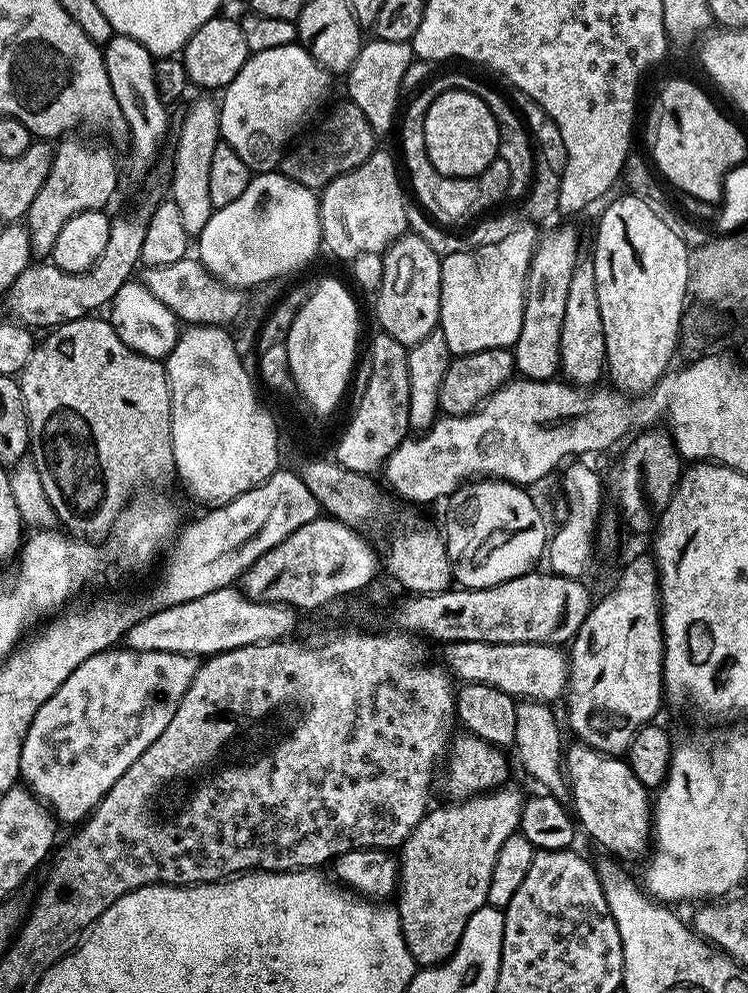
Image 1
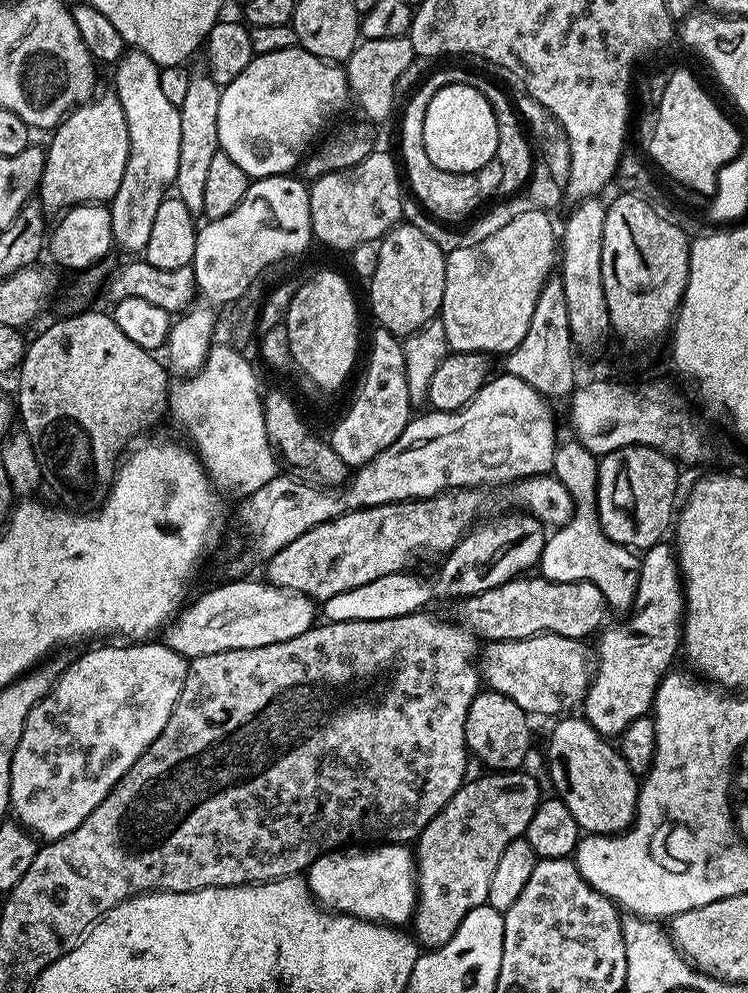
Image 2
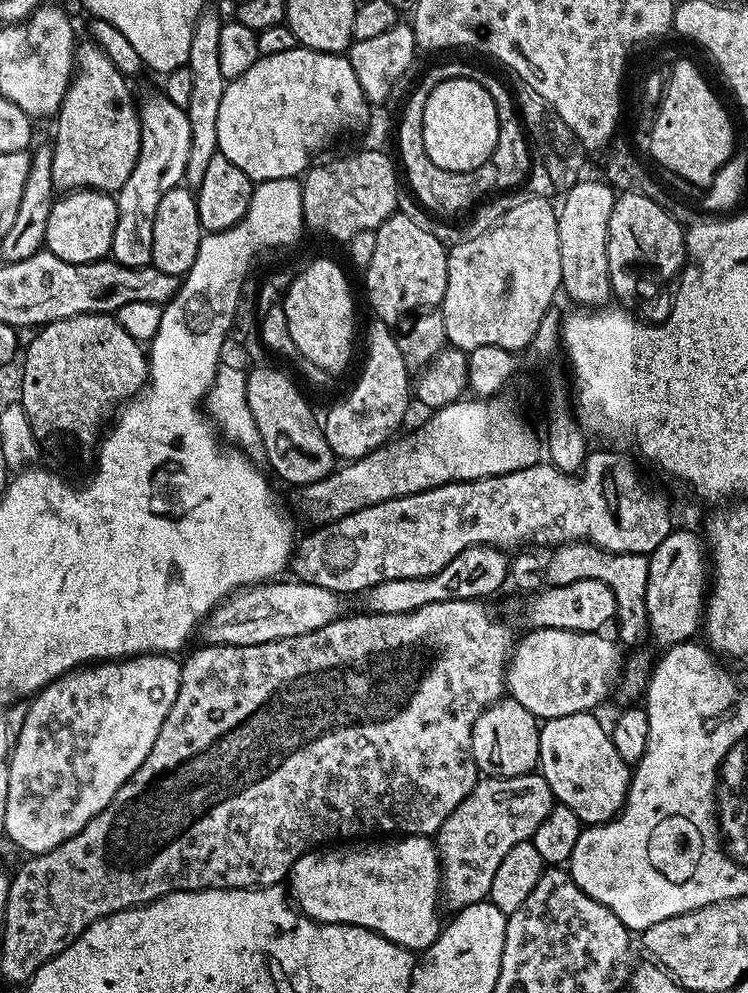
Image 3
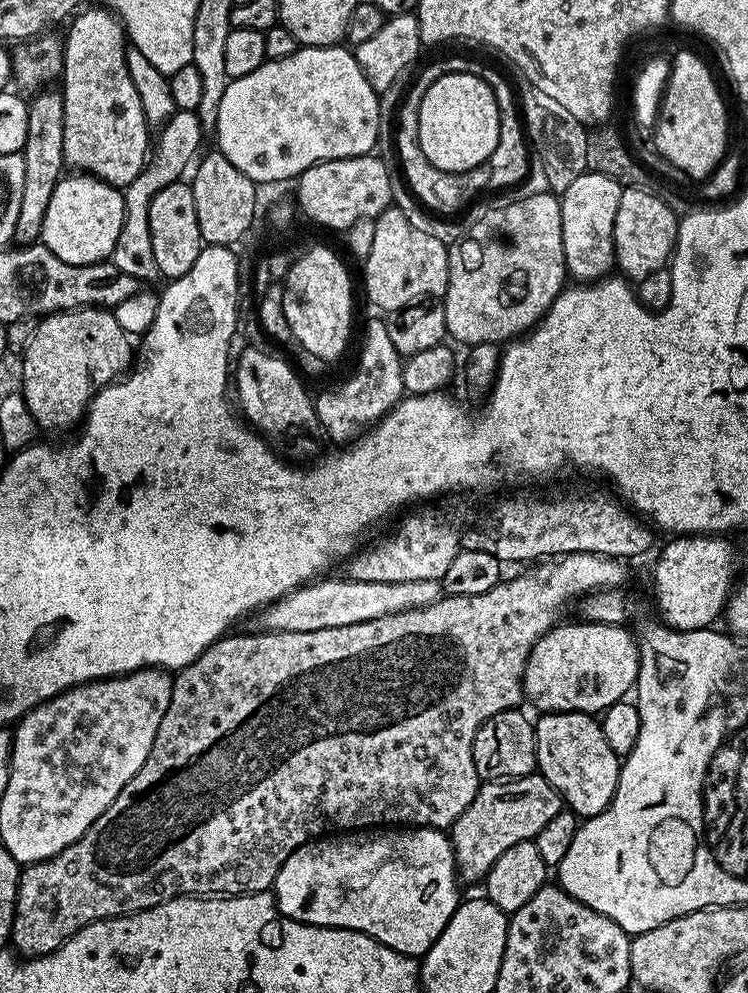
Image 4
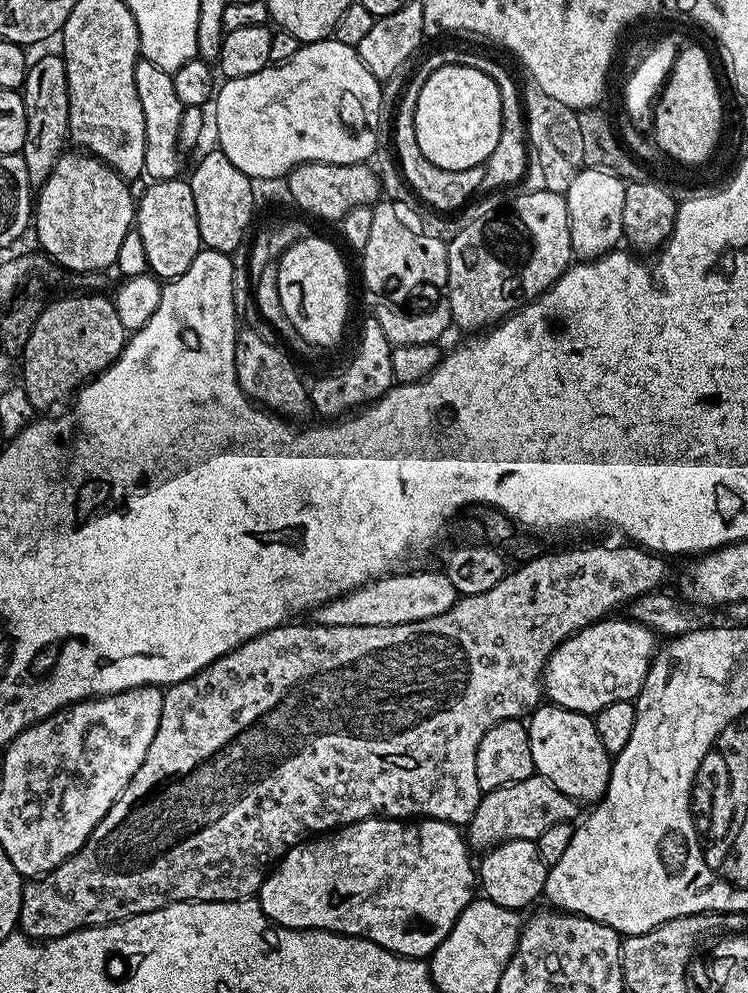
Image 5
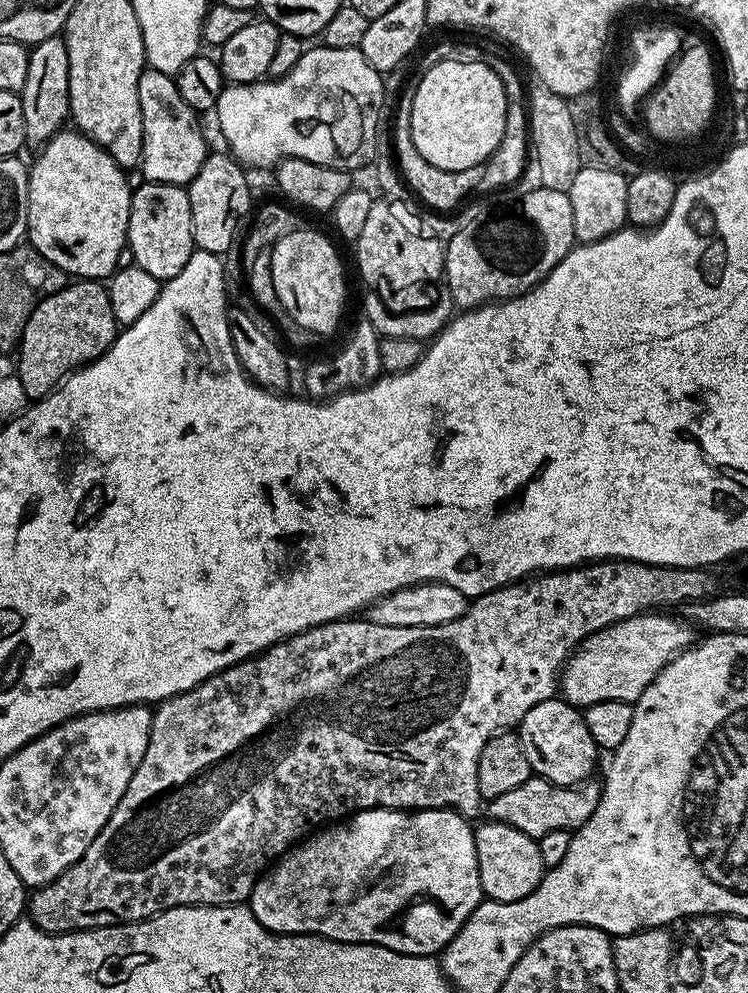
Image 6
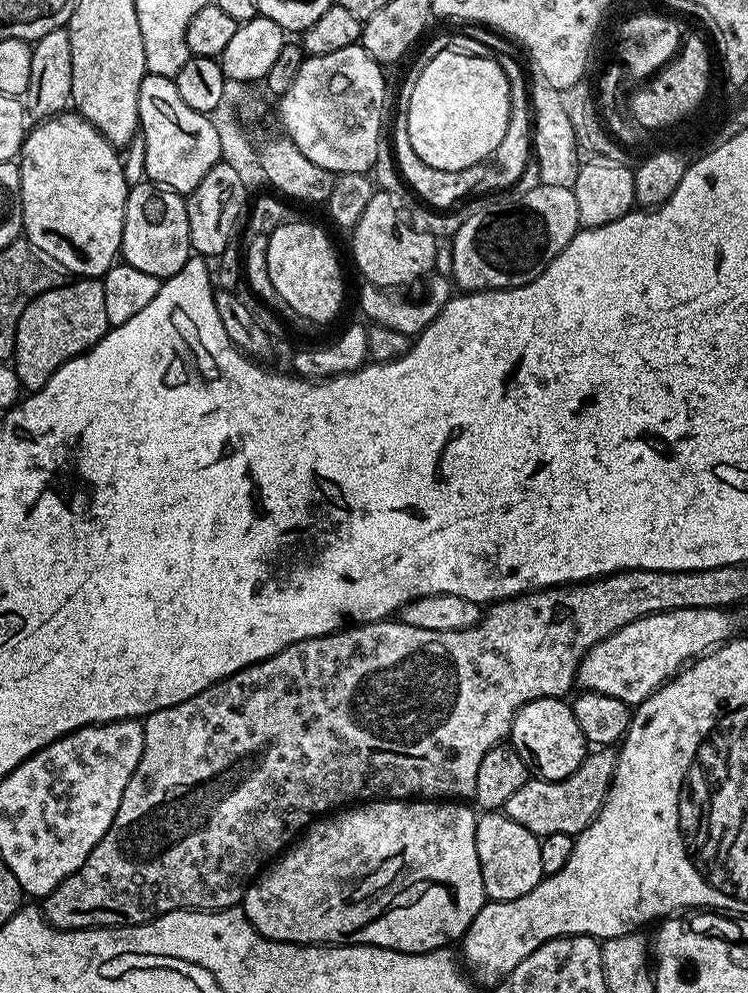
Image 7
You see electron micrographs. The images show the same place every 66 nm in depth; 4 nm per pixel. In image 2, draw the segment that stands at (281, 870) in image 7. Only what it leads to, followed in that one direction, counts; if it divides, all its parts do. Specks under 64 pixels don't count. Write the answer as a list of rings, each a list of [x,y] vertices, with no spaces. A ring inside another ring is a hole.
[[[376,842],[371,846],[348,846],[343,850],[324,852],[306,870],[308,891],[317,904],[337,914],[357,916],[377,924],[404,926],[416,911],[416,858],[408,844]]]

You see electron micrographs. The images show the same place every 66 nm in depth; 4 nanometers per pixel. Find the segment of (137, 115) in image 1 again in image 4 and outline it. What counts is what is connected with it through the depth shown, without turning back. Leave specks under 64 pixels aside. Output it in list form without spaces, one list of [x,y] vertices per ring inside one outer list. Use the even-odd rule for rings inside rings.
[[[175,111],[171,118],[161,127],[160,142],[155,143],[152,155],[145,165],[144,172],[134,178],[134,182],[123,189],[124,194],[124,218],[122,229],[112,251],[110,262],[118,270],[125,271],[136,280],[158,280],[159,272],[157,262],[154,259],[154,250],[151,245],[149,204],[155,194],[162,187],[177,183],[183,176],[184,170],[193,163],[199,153],[204,129],[201,126],[200,117],[195,112]]]

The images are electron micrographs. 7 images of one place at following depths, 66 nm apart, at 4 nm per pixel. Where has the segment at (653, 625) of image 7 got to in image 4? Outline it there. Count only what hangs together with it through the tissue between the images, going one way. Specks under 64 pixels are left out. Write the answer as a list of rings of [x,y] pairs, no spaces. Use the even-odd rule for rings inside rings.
[[[579,623],[557,624],[535,644],[526,662],[524,695],[541,713],[600,714],[636,687],[640,658],[635,635],[618,624]]]

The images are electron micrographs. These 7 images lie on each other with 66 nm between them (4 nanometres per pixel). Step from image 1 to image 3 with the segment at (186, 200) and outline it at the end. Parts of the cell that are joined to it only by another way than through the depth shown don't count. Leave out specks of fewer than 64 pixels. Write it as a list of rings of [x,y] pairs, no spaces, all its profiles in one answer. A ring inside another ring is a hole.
[[[212,6],[205,7],[196,19],[194,34],[190,38],[190,58],[186,67],[190,70],[190,102],[187,113],[190,120],[190,156],[186,161],[183,183],[195,190],[202,186],[206,166],[210,158],[218,155],[218,106],[222,106],[225,78],[218,67],[218,41],[225,21]]]

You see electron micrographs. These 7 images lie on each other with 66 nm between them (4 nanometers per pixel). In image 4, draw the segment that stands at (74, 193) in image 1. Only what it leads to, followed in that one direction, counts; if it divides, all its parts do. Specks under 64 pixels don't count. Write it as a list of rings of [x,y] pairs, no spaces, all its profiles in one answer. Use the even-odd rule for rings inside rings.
[[[93,6],[77,11],[67,25],[68,37],[63,37],[62,91],[64,93],[64,117],[62,118],[62,154],[69,169],[80,174],[97,176],[121,190],[142,174],[150,157],[148,131],[150,125],[144,117],[141,99],[134,90],[127,69],[126,33],[115,12]]]

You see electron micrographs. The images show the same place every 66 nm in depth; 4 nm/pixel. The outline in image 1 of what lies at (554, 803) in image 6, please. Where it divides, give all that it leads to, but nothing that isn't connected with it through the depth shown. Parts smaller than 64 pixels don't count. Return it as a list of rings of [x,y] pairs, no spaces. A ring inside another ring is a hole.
[[[509,782],[487,792],[478,792],[475,796],[460,798],[455,802],[448,802],[452,804],[444,804],[441,808],[433,807],[422,818],[422,822],[418,822],[418,826],[414,826],[414,830],[405,838],[403,844],[400,845],[398,849],[398,897],[400,896],[400,901],[395,901],[394,907],[402,922],[404,941],[417,965],[439,964],[441,960],[447,960],[450,954],[454,954],[454,950],[466,930],[466,922],[470,922],[470,918],[479,908],[483,908],[488,904],[490,878],[494,874],[494,862],[498,862],[498,850],[502,846],[502,842],[506,842],[506,838],[513,836],[520,827],[520,815],[522,814],[522,806],[526,796],[525,793],[520,793],[514,784]]]

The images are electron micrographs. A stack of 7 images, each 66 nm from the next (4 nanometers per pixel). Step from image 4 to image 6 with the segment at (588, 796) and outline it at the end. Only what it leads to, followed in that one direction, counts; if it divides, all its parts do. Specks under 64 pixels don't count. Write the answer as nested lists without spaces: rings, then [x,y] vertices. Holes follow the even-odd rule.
[[[553,698],[538,702],[519,722],[518,735],[520,745],[530,762],[533,773],[552,784],[581,784],[589,779],[596,768],[598,749],[590,730],[586,730],[584,713],[572,707],[563,698]]]

